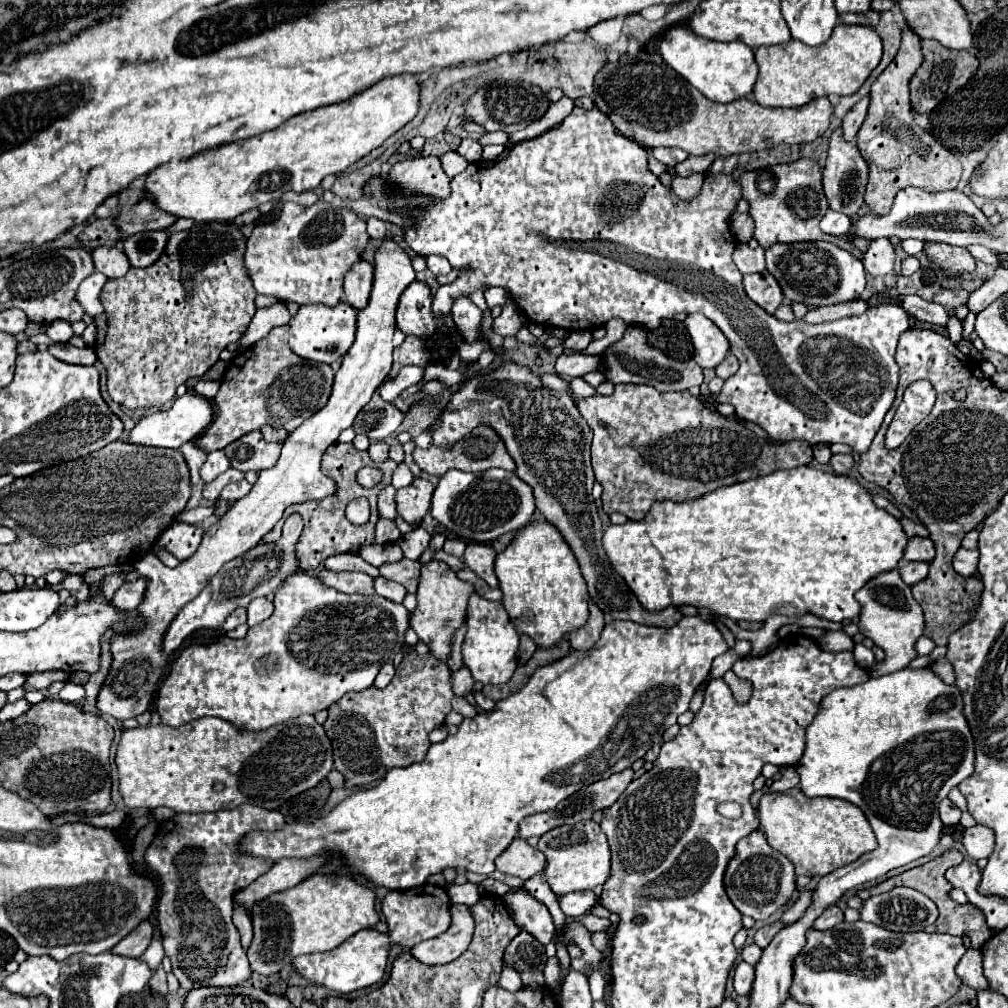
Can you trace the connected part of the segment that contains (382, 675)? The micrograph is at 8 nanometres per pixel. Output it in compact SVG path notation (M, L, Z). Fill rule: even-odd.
M387 662L387 666L383 666L383 668L379 670L379 674L377 674L373 686L377 686L377 688L385 688L385 686L391 682L393 674L395 674L395 666L393 666L393 662Z

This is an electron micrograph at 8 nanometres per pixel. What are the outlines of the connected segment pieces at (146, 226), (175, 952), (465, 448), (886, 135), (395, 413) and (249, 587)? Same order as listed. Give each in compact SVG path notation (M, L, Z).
M143 198L139 200L133 208L121 212L115 222L119 222L119 232L121 232L121 240L139 234L139 232L151 232L151 230L165 230L169 228L177 218L161 212L151 198Z
M243 804L211 814L177 814L159 826L155 840L145 852L145 862L147 870L161 878L157 920L165 954L171 958L173 974L181 988L237 986L251 978L247 954L231 922L231 896L269 872L273 862L243 852L239 844L249 832L275 832L285 824L287 820L277 810Z
M477 426L477 428L473 428L467 438L455 442L451 448L439 448L439 446L431 446L427 450L415 448L413 460L429 476L443 476L451 468L463 470L463 472L471 472L471 474L479 474L479 472L485 472L489 468L515 470L513 458L509 456L509 452L507 452L505 444L501 442L499 434L495 434L495 430L491 430L491 426Z
M905 24L895 60L883 70L881 80L875 80L871 86L869 114L857 134L857 146L869 166L865 204L877 216L889 214L895 194L907 186L917 186L925 192L941 192L957 188L961 178L958 154L943 148L929 132L915 128L909 106L909 78L917 72L921 62L921 38Z
M375 394L371 402L357 414L353 430L355 434L365 434L369 440L379 442L391 436L399 428L401 420L403 420L401 412L393 404L383 402L379 394Z
M287 526L277 544L261 542L259 546L251 548L243 556L233 558L227 564L223 564L223 568L201 590L201 594L191 604L181 608L177 618L171 622L171 626L163 638L163 650L167 654L173 654L181 646L185 636L189 636L193 630L201 630L201 628L217 630L217 628L221 628L225 618L235 608L247 606L253 598L273 594L285 582L287 576L291 576L291 574L295 574L295 570L299 570L299 560L295 558L295 542L297 540L299 540L299 530L297 528L293 530L291 526Z

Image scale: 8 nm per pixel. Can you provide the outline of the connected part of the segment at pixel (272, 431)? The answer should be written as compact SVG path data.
M263 426L261 428L261 434L267 442L281 442L287 438L287 430L283 428L273 428L273 426Z

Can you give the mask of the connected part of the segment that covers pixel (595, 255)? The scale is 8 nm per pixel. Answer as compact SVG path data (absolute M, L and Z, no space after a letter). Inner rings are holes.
M573 108L573 112L553 130L533 138L533 140L525 140L515 144L509 154L505 158L497 158L493 162L471 162L461 174L457 174L451 180L451 196L447 200L439 200L433 202L431 206L423 208L423 210L415 210L413 214L409 214L415 222L417 228L407 230L405 232L405 242L409 244L409 248L415 254L421 256L429 256L429 254L441 254L449 260L449 264L453 268L469 268L469 272L465 272L463 276L459 276L453 284L449 286L441 286L433 298L433 312L435 314L447 314L451 312L451 306L455 302L457 296L461 294L471 294L477 288L489 288L489 286L501 286L505 290L511 292L515 304L521 308L521 312L535 324L541 326L553 326L553 328L565 328L569 332L573 330L595 330L599 326L603 326L605 322L609 322L611 318L621 318L631 326L641 326L647 330L655 330L659 328L659 324L667 318L675 318L675 314L703 314L707 316L729 340L731 344L731 352L737 356L739 360L739 370L725 380L721 392L711 394L713 402L729 402L735 406L735 414L747 422L753 422L757 426L761 426L767 436L773 442L787 442L787 440L807 440L811 444L835 444L835 442L843 442L849 444L855 452L865 452L877 430L883 424L883 418L887 414L887 410L893 404L895 398L895 388L897 388L897 378L899 378L899 366L895 362L895 350L897 350L897 340L899 334L903 330L909 328L909 314L895 304L879 304L873 308L867 308L861 316L853 316L853 318L843 318L837 322L823 322L823 324L809 324L805 320L793 320L793 322L779 322L777 318L773 318L771 314L767 314L763 308L759 308L755 302L751 302L751 298L747 298L743 284L741 284L741 274L737 270L737 266L733 264L733 250L737 246L735 236L731 234L729 222L733 218L733 214L737 212L737 202L741 200L741 186L739 182L731 176L731 174L709 174L705 178L703 184L703 196L695 196L693 200L681 200L669 186L663 186L659 182L659 178L647 168L647 150L643 146L639 146L637 142L621 136L611 120L601 114L599 110L581 110L581 108Z

